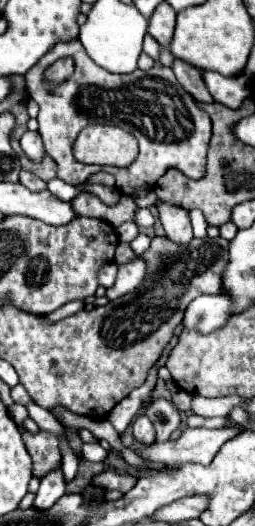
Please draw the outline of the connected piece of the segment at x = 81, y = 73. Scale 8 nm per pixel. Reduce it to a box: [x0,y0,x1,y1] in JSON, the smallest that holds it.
[24,40,212,196]

